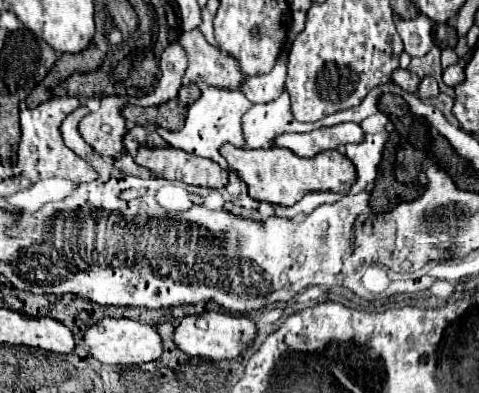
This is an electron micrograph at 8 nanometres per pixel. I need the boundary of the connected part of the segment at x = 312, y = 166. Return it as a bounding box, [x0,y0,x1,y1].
[221,145,355,205]

